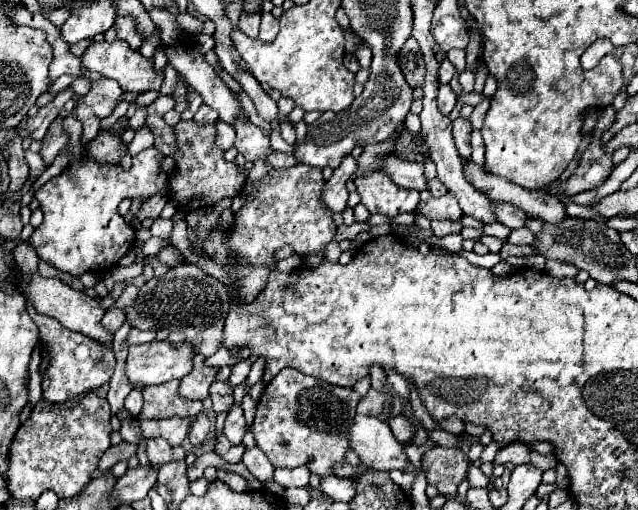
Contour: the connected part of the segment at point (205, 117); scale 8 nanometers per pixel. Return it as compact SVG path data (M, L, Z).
M203 103L194 115L193 120L200 124L215 123L218 121L218 113Z

